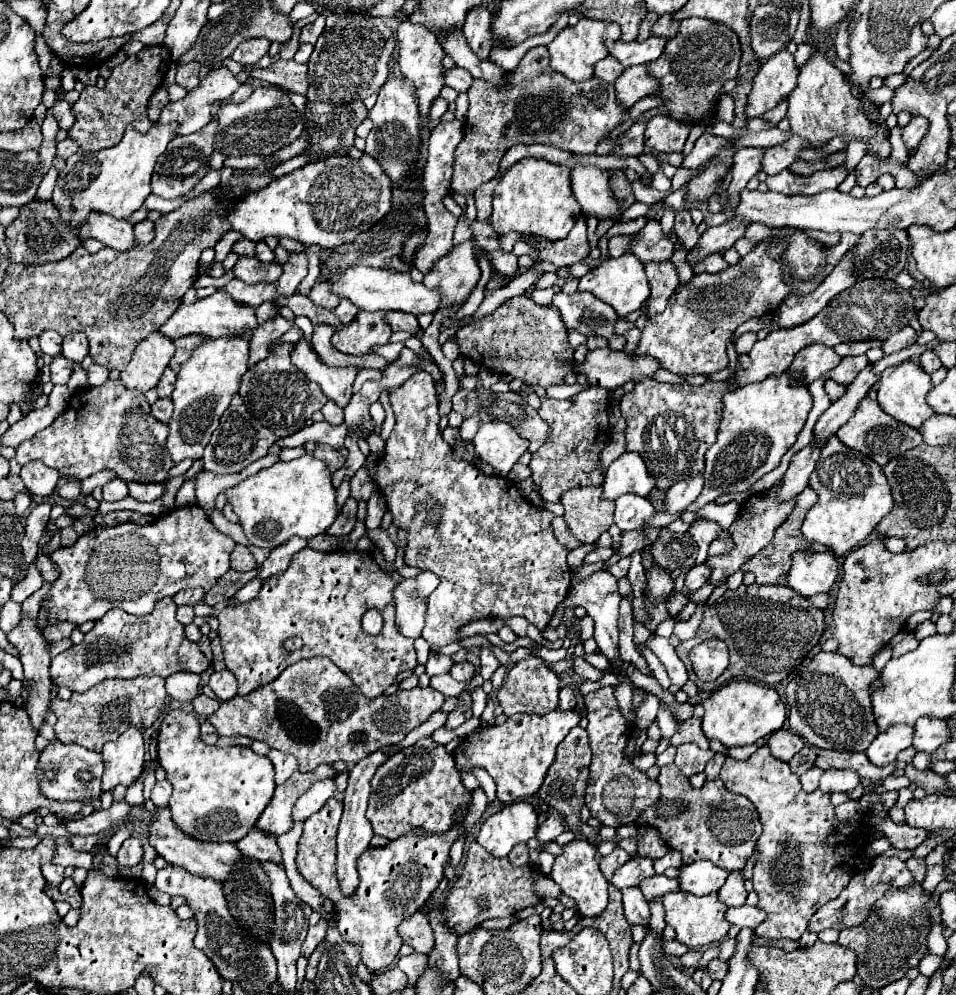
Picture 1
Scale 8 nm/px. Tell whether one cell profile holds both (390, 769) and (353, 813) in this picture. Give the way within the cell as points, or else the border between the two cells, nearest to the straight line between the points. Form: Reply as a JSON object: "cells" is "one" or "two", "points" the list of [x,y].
{"cells":"two","points":[[374,835],[371,823],[365,816],[368,808],[368,799],[371,795],[372,777],[376,773],[376,769],[394,753]]}

